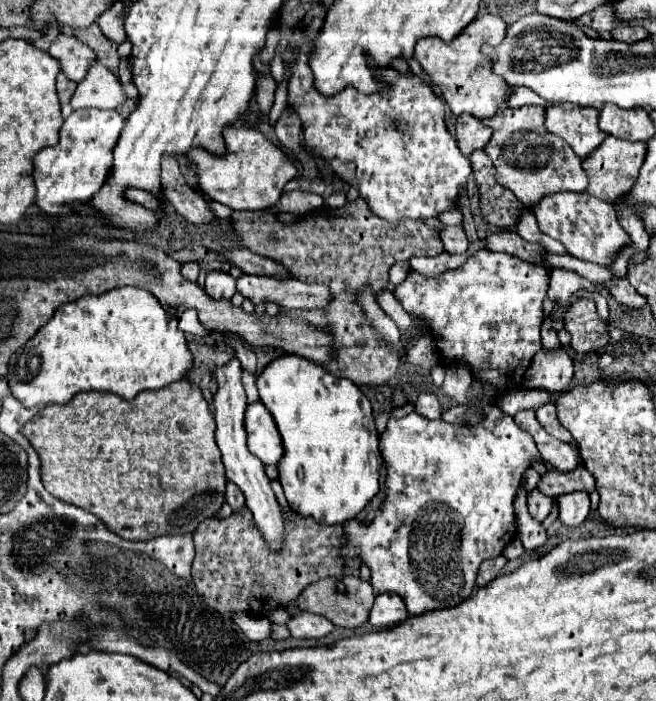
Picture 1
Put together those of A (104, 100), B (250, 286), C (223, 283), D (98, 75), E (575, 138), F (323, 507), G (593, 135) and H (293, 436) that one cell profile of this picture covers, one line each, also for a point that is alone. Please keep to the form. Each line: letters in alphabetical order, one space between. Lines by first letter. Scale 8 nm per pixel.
A D
B
C
E G
F H

